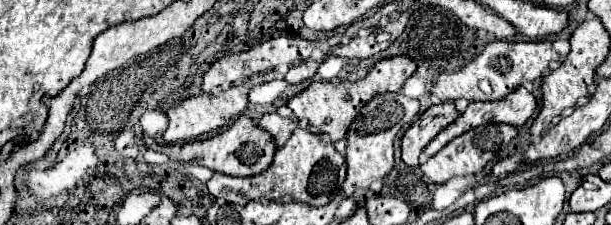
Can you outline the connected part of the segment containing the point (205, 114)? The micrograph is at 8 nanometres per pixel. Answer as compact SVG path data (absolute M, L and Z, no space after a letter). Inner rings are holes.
M265 76L261 78L251 78L249 82L241 84L241 86L233 86L229 90L225 90L219 96L213 94L201 94L201 96L189 96L187 100L183 100L179 106L167 110L169 116L169 128L163 134L165 142L189 142L189 140L197 140L201 134L207 134L211 130L229 126L245 108L247 108L247 92L253 88L253 84L259 84L267 80Z

